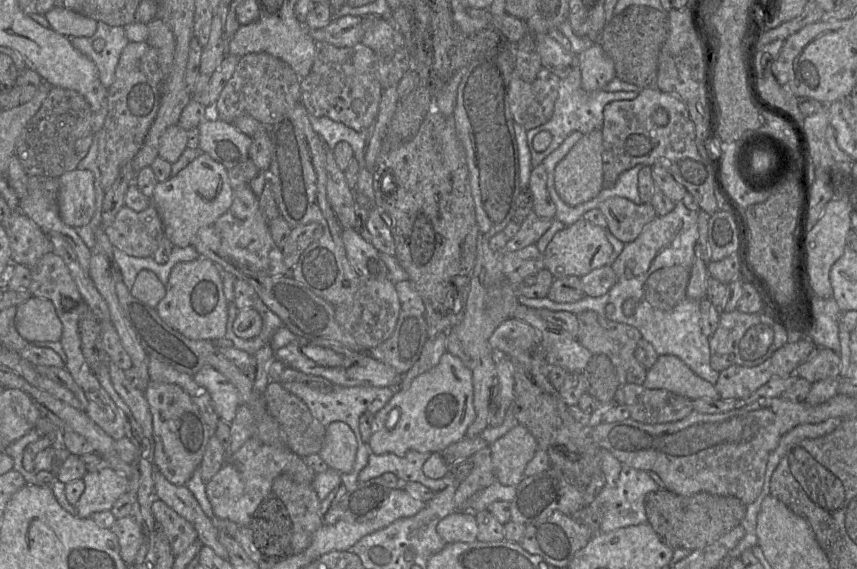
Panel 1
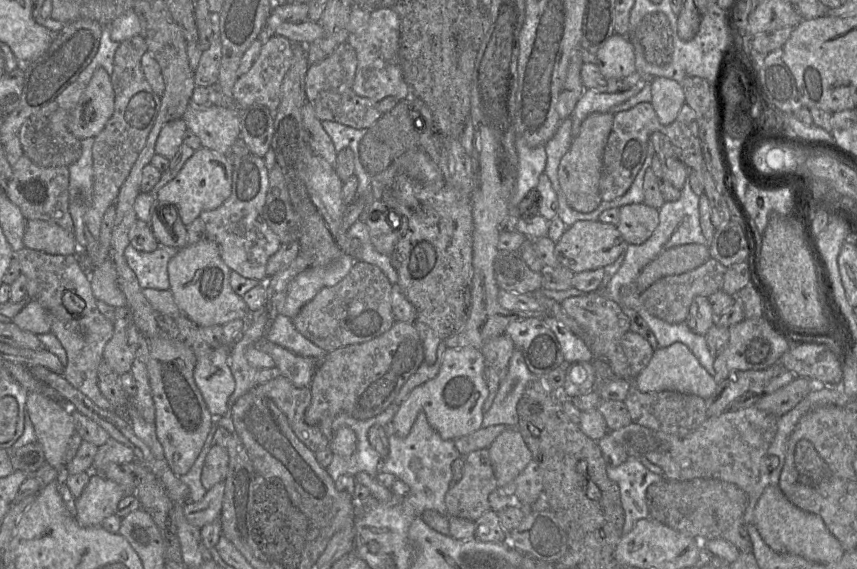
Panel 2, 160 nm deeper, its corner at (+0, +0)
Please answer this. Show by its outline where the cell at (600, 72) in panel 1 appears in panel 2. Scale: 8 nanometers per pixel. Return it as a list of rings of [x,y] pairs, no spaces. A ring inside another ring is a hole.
[[[614,34],[595,56],[596,65],[607,78],[620,79],[636,71],[634,47],[626,36]]]

